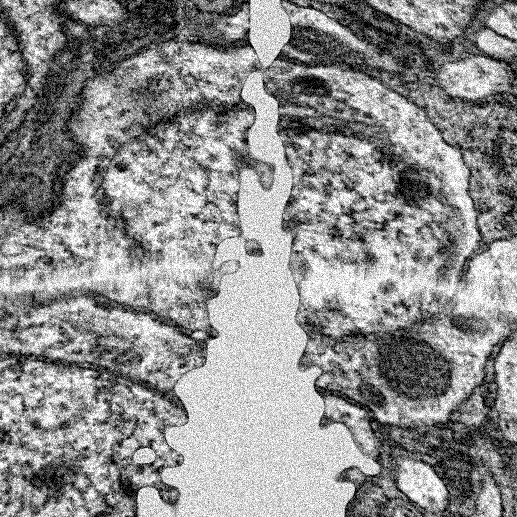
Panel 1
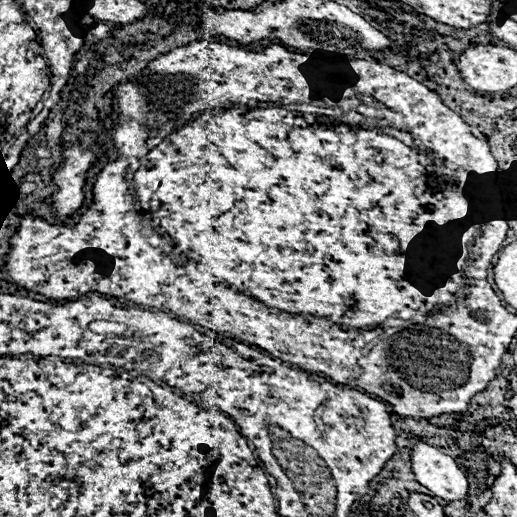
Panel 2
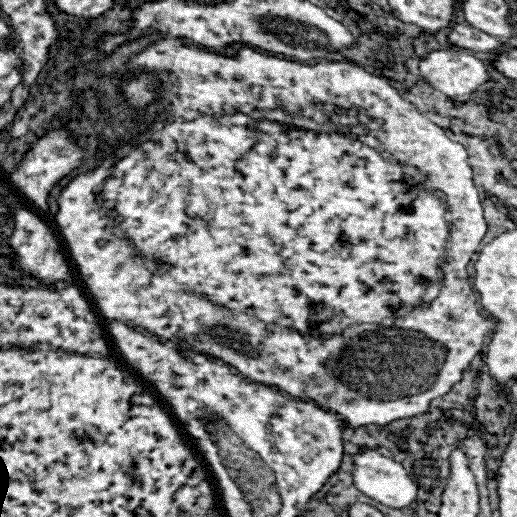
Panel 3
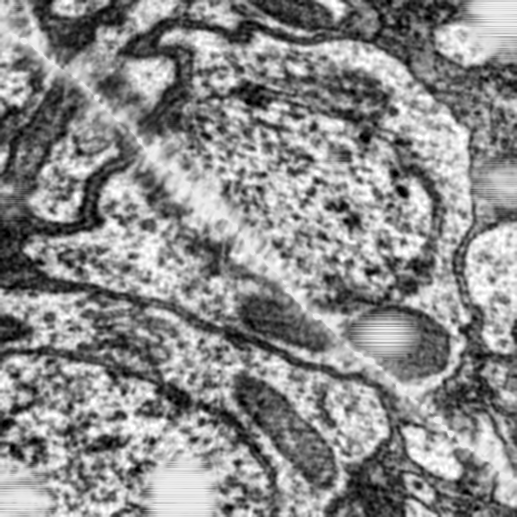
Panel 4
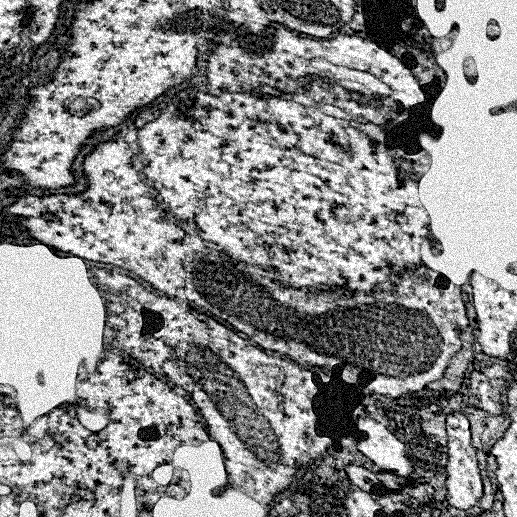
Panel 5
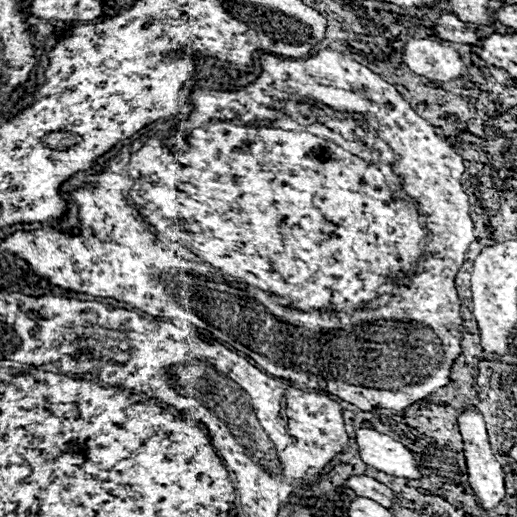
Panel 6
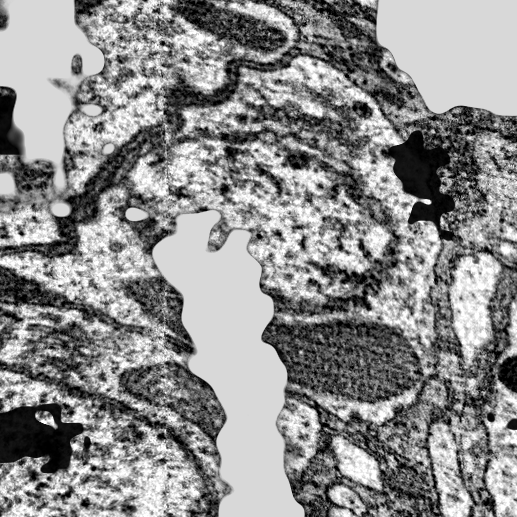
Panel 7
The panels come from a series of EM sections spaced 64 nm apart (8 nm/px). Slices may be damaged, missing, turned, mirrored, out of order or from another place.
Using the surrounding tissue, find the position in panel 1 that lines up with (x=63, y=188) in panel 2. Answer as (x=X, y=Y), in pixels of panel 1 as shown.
(x=34, y=187)

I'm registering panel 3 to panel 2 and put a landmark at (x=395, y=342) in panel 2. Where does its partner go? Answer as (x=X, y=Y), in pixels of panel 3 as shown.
(x=360, y=353)

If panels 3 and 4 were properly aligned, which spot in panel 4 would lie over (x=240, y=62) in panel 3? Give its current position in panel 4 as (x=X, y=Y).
(x=248, y=41)

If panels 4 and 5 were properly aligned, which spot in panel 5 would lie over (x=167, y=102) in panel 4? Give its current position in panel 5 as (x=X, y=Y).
(x=176, y=87)

